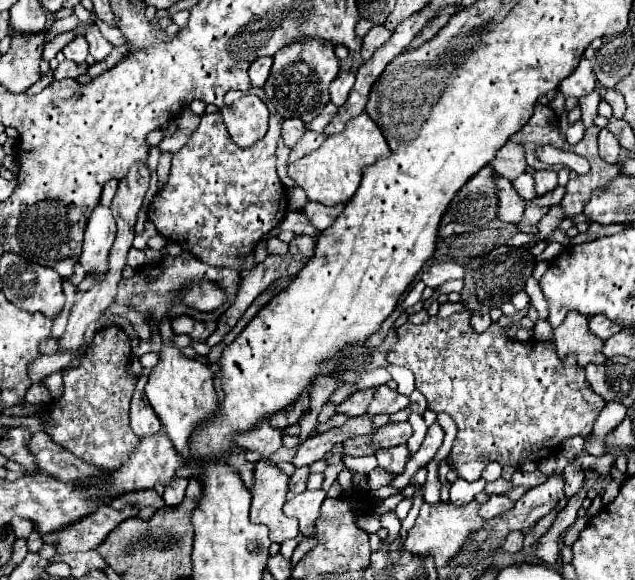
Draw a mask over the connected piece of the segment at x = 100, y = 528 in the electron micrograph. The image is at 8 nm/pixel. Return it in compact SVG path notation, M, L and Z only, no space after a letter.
M100 503L92 515L86 515L86 519L70 523L68 527L64 527L60 531L46 533L44 541L58 543L60 555L90 551L90 549L96 549L104 541L104 537L108 537L108 533L114 531L124 519L130 519L136 515L138 515L138 507L128 505L120 511L116 511L116 509Z

